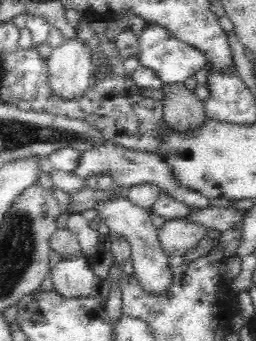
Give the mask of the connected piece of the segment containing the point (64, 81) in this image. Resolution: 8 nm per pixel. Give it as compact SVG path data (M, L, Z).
M80 38L66 40L48 57L48 82L63 98L82 96L93 82L92 51Z

